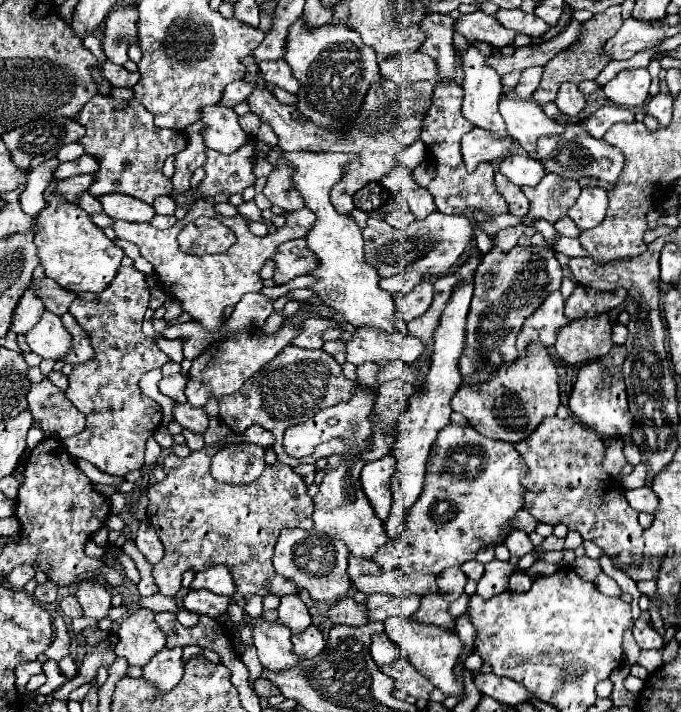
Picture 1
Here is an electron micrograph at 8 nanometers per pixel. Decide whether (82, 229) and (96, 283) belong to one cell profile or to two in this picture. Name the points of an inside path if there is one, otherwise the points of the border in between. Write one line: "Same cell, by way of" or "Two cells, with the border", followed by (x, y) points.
Same cell, by way of (91, 257)

